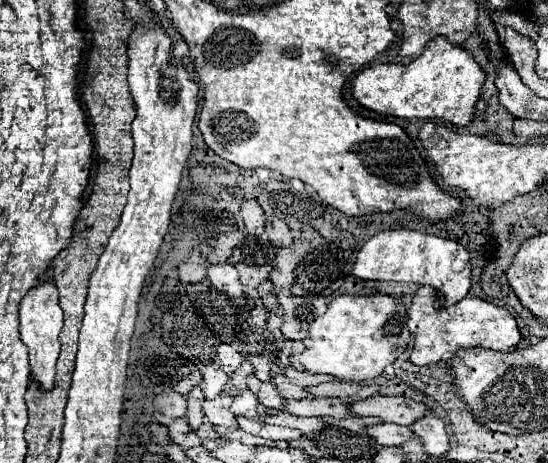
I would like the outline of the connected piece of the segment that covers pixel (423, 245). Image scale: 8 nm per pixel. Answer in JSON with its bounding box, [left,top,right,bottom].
[354,230,470,306]

